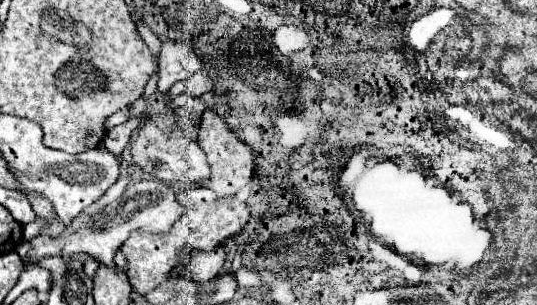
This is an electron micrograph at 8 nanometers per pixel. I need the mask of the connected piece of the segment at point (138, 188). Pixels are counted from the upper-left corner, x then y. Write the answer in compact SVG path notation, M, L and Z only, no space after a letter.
M133 180L125 188L125 192L117 200L107 204L99 214L95 214L91 218L87 214L75 216L71 220L71 224L67 224L59 236L49 236L49 234L41 236L39 234L39 236L31 238L29 240L31 250L29 250L27 258L21 260L21 264L23 264L23 268L27 268L27 266L35 266L45 256L75 256L75 254L83 254L83 252L93 254L99 262L113 264L117 250L123 246L123 242L127 240L127 236L133 230L147 228L149 232L167 232L167 228L171 228L171 224L181 214L183 214L183 208L177 202L175 190L171 186L167 186L165 182L159 182L159 180Z

